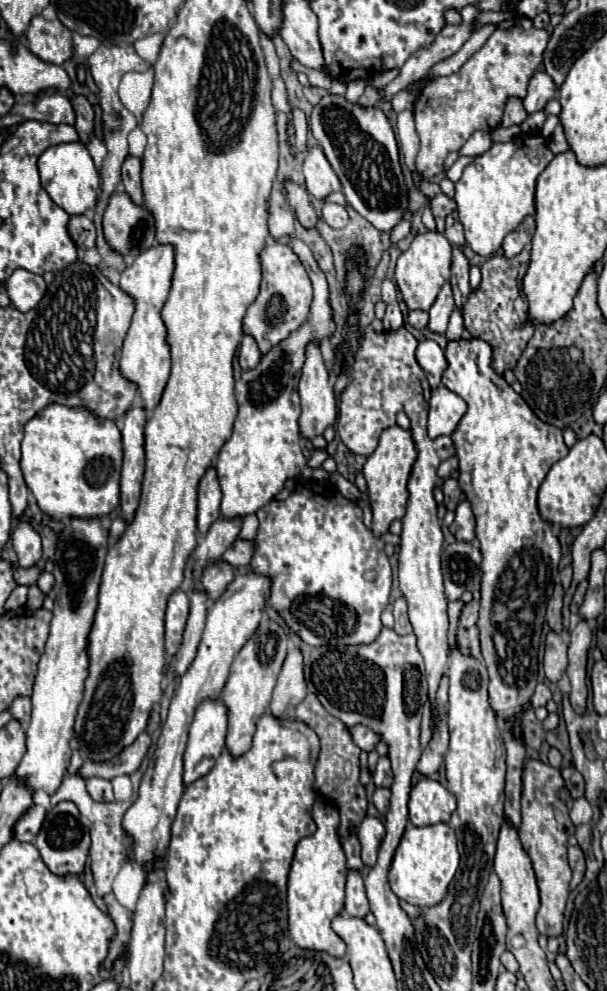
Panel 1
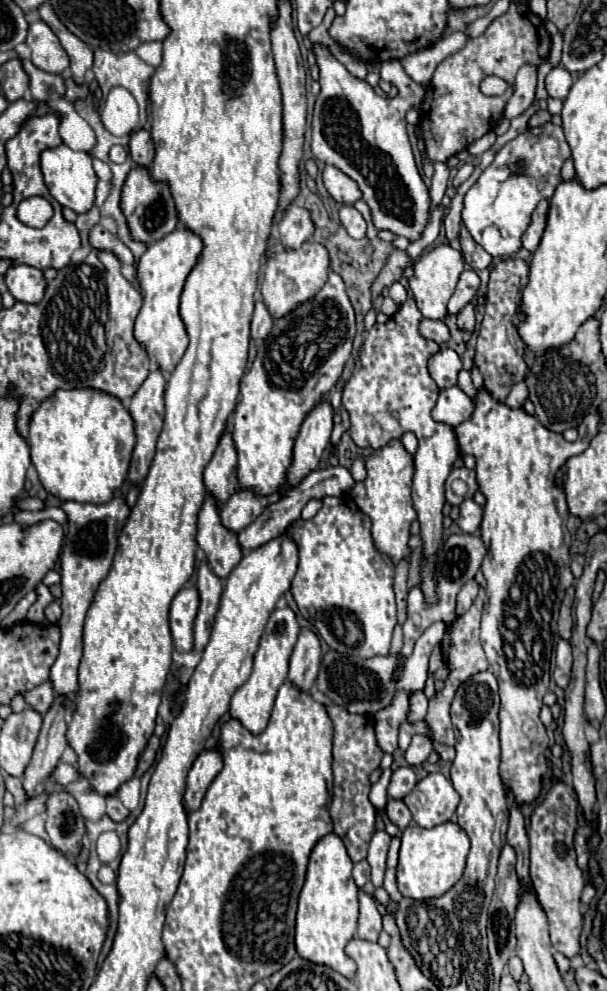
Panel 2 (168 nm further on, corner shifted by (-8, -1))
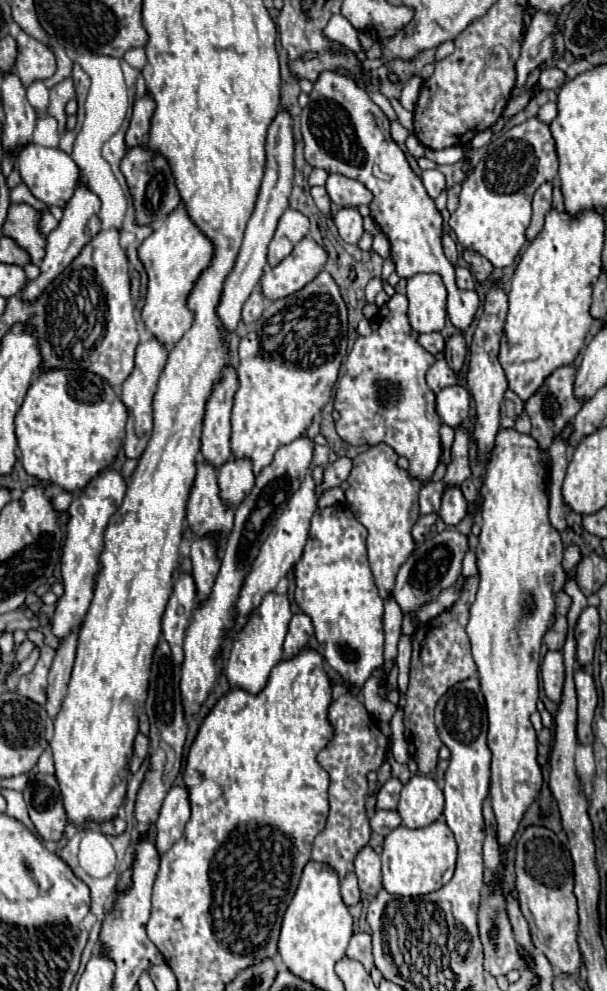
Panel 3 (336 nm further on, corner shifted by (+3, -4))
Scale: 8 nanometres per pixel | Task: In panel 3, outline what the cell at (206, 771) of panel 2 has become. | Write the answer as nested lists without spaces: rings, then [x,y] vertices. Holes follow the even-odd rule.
[[[173,786],[163,800],[155,824],[157,828],[155,842],[159,852],[167,852],[181,838],[189,816],[191,816],[191,804],[189,804],[187,786]]]

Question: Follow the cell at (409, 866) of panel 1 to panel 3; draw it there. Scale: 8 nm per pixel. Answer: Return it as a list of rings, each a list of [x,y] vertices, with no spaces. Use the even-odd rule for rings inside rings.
[[[441,820],[419,830],[397,826],[389,836],[385,836],[381,860],[383,860],[383,886],[389,894],[423,896],[439,890],[451,880],[457,860],[455,836],[451,834],[449,826]]]

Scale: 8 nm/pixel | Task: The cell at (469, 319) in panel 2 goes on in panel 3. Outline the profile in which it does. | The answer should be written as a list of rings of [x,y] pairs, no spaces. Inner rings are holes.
[[[461,332],[453,334],[445,344],[445,360],[453,368],[453,372],[459,372],[465,362],[465,338]]]

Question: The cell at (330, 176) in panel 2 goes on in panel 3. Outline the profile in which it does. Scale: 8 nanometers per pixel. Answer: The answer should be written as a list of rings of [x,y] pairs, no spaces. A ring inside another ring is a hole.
[[[329,174],[327,192],[331,200],[339,206],[361,206],[371,202],[371,192],[357,180],[351,180],[343,174]]]

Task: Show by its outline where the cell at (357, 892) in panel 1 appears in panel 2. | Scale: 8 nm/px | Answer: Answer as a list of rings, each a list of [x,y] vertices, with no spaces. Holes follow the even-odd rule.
[[[360,891],[360,919],[358,919],[358,937],[366,941],[378,941],[382,931],[382,915],[376,909],[374,899]]]

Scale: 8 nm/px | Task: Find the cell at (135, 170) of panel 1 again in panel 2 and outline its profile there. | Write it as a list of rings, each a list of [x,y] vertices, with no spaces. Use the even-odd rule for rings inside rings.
[[[138,129],[130,137],[130,157],[136,165],[150,167],[154,159],[154,143],[148,129]]]

